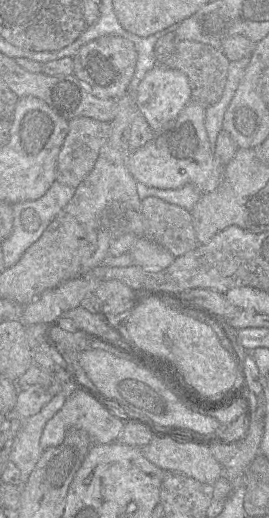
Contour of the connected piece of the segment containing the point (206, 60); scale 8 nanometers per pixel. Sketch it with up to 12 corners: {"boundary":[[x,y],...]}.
{"boundary":[[180,40],[159,64],[183,72],[191,101],[223,93],[229,62],[210,45]]}

